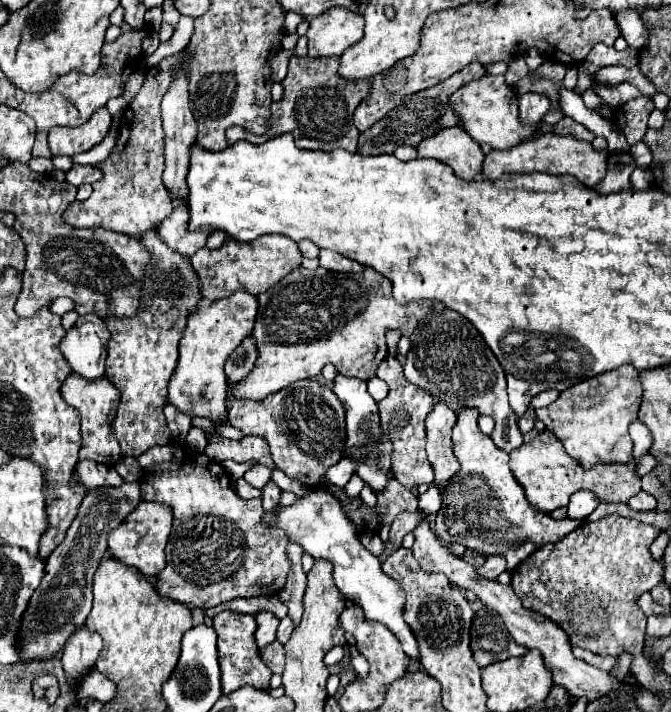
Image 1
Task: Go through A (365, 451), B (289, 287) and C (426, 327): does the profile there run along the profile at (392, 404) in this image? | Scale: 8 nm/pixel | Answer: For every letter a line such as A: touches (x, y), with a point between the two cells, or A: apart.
A: touches (388, 436)
B: touches (379, 364)
C: touches (415, 384)

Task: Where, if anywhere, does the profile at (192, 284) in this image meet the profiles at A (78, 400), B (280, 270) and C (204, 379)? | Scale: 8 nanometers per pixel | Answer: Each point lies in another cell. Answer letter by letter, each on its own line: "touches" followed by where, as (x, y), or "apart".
A: touches (115, 414)
B: touches (199, 278)
C: touches (178, 349)

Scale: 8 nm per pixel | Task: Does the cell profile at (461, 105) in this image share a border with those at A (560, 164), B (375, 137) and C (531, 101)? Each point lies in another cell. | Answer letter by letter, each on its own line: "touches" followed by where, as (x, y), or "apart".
A: touches (514, 145)
B: touches (455, 91)
C: touches (519, 116)

